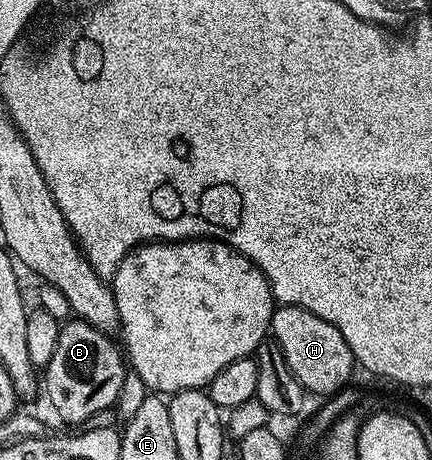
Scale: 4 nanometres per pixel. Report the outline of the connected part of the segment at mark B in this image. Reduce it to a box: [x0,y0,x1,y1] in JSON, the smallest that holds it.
[45,319,129,423]

